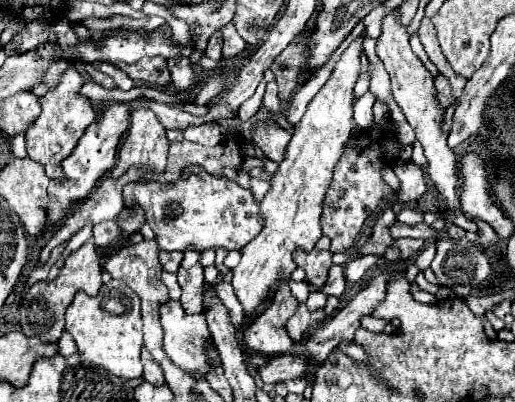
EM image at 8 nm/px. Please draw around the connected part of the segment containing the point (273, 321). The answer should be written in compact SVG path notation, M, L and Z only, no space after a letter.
M283 283L271 305L265 309L265 313L261 313L249 327L245 327L245 343L253 353L259 355L285 355L289 353L293 341L285 329L287 319L297 311L299 301L291 295L289 285Z

